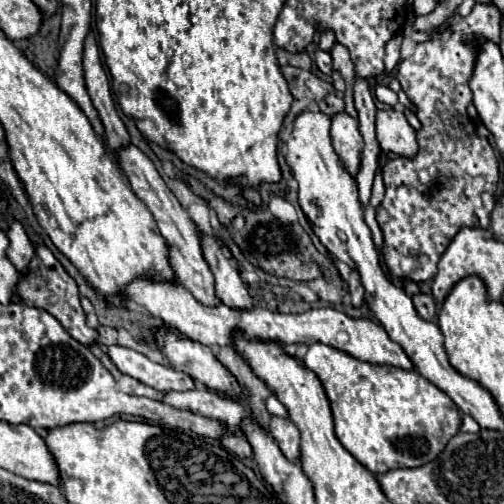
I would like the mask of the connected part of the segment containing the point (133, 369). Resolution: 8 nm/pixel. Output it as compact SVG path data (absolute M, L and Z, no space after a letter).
M111 345L107 355L117 365L117 369L125 375L139 379L141 383L155 387L159 391L189 391L195 389L193 379L187 373L175 371L171 367L163 367L139 351L125 349L121 345Z

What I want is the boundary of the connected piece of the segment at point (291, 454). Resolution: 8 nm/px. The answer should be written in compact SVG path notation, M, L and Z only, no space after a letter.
M273 417L269 431L273 435L273 439L277 441L281 453L293 461L299 463L299 429L289 421L289 419L281 419L281 417Z

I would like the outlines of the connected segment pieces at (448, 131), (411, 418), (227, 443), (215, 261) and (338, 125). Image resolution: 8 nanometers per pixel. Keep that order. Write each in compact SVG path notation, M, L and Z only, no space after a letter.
M475 3L473 11L445 29L437 39L429 39L417 45L415 53L401 61L397 79L409 99L417 105L417 117L421 121L421 131L417 131L419 153L415 159L391 159L383 167L385 197L377 207L377 223L383 231L383 259L393 275L393 283L401 287L401 277L415 283L429 281L437 275L437 263L443 251L449 247L451 239L461 227L487 229L491 221L491 211L495 207L495 189L499 181L499 163L493 147L487 139L477 137L473 123L467 117L467 105L471 103L469 77L473 73L477 43L481 39L491 39L499 43L499 23L501 11L493 3Z
M311 343L303 357L303 365L317 375L325 389L335 421L337 439L363 467L375 475L397 467L421 467L433 461L445 449L449 439L459 433L461 417L457 405L417 371L359 361L349 353L343 353L325 343Z
M225 435L225 437L221 439L221 443L223 443L223 447L225 447L225 449L233 451L233 453L235 453L235 455L239 455L241 459L243 459L243 457L251 459L251 457L253 457L253 449L251 449L249 441L247 441L247 439L243 439L243 437Z
M201 237L205 261L211 263L211 271L215 275L215 293L217 297L235 309L251 309L253 299L247 291L247 285L241 281L237 267L229 261L223 251L217 247L213 237Z
M337 113L331 121L333 121L331 123L333 149L339 161L345 165L345 171L355 177L361 167L361 149L363 149L363 137L359 133L359 125L347 113Z

